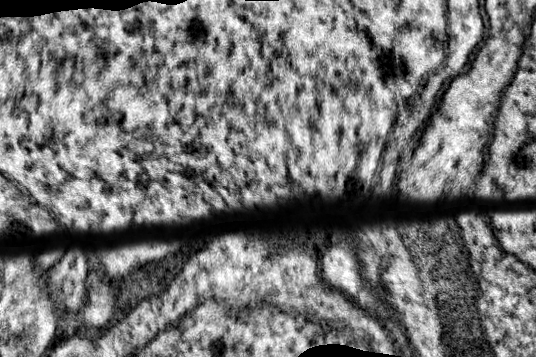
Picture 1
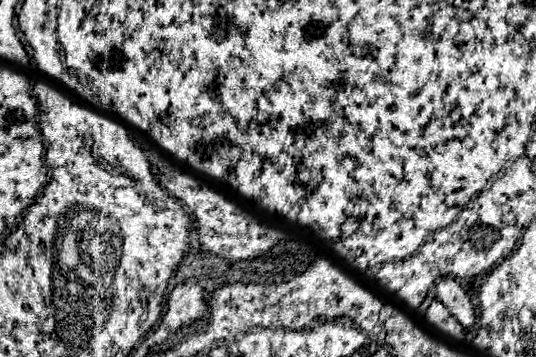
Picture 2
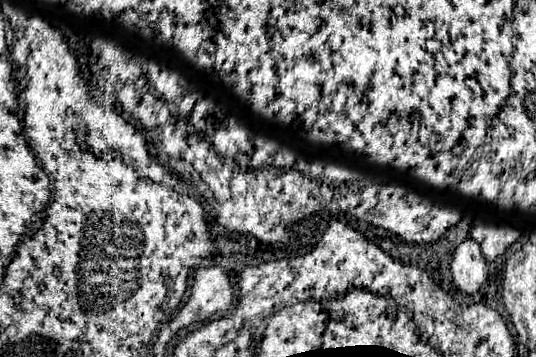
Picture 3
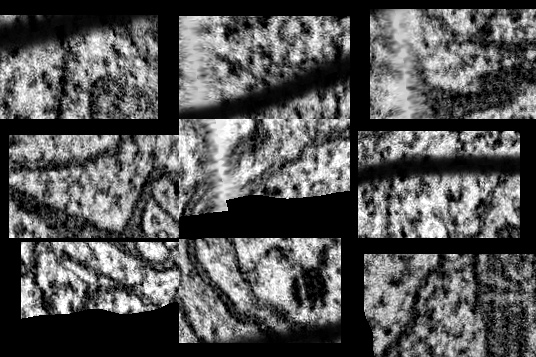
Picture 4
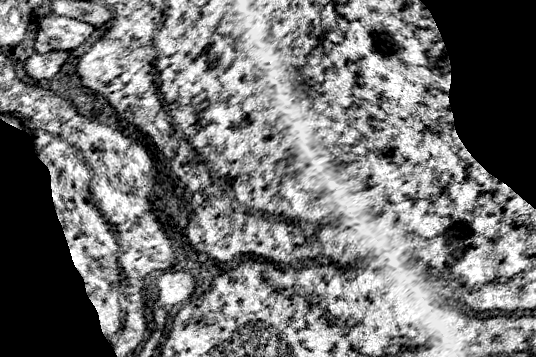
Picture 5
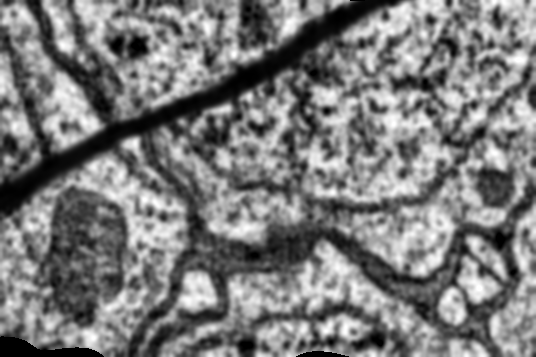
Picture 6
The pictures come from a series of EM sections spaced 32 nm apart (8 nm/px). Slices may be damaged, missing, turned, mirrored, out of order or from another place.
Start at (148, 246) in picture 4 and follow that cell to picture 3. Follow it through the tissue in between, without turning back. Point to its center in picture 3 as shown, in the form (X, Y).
(469, 269)

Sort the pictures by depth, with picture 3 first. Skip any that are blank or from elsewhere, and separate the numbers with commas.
3, 6, 2, 5, 4, 1

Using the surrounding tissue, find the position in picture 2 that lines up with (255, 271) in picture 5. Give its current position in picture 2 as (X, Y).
(171, 212)

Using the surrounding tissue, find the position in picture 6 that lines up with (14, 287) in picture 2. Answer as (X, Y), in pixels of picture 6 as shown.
(12, 255)

